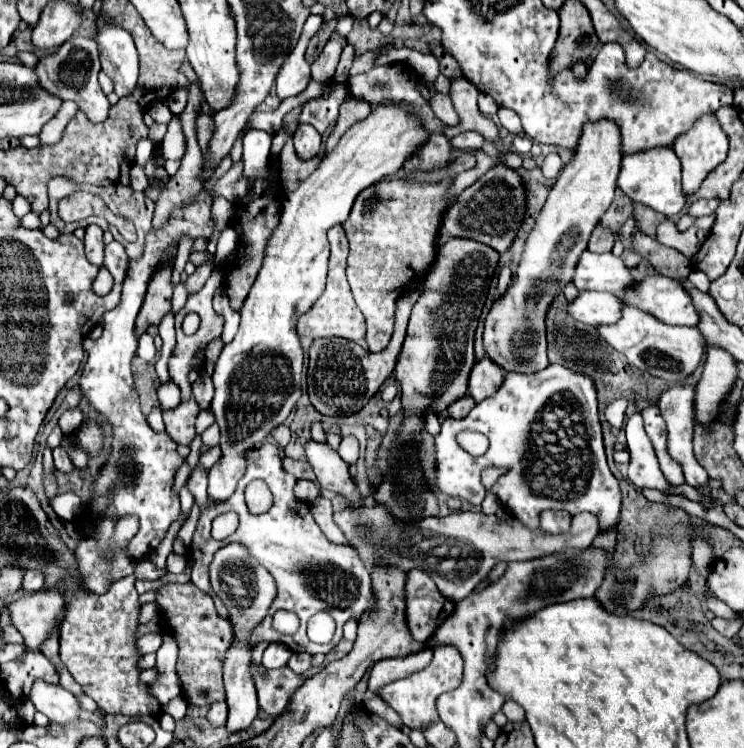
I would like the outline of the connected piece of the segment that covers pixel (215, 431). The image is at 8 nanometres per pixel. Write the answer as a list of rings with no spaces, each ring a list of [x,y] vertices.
[[[213,423],[201,435],[203,443],[210,448],[217,446],[220,442],[220,429],[217,423]]]

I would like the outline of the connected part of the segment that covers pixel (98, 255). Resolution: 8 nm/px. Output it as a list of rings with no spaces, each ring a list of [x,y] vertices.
[[[89,225],[87,233],[85,233],[85,255],[89,259],[89,263],[101,267],[103,263],[103,229],[99,229],[97,225]]]

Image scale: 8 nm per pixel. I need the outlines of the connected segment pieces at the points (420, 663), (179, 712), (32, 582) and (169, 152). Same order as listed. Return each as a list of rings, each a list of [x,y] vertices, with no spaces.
[[[425,647],[419,653],[415,655],[409,655],[405,659],[397,657],[397,659],[383,659],[379,663],[373,665],[371,669],[371,677],[369,677],[369,689],[375,693],[375,689],[399,679],[399,677],[405,677],[405,675],[411,675],[413,671],[421,671],[423,667],[427,667],[433,659],[433,650],[430,647]]]
[[[184,696],[176,697],[167,705],[161,706],[161,712],[171,715],[176,721],[183,719],[187,713],[188,703]]]
[[[27,571],[23,579],[23,591],[41,591],[45,587],[45,575],[41,571]]]
[[[173,117],[169,121],[169,129],[167,129],[167,135],[161,143],[161,157],[167,161],[167,159],[181,159],[183,153],[185,153],[185,135],[181,131],[181,123],[177,117]]]

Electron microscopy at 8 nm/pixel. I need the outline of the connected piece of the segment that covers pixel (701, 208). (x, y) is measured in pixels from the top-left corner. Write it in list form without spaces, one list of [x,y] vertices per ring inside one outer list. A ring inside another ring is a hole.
[[[699,199],[699,201],[695,201],[693,205],[689,205],[689,209],[687,209],[687,213],[691,215],[691,217],[703,217],[703,215],[711,215],[717,207],[719,207],[719,199]]]

